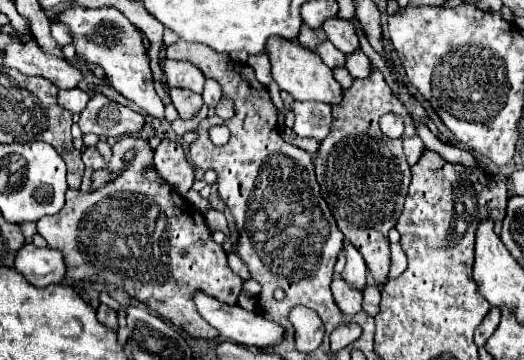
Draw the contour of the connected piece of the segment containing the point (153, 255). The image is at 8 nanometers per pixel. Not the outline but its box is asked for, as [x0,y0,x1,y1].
[37,137,241,339]

